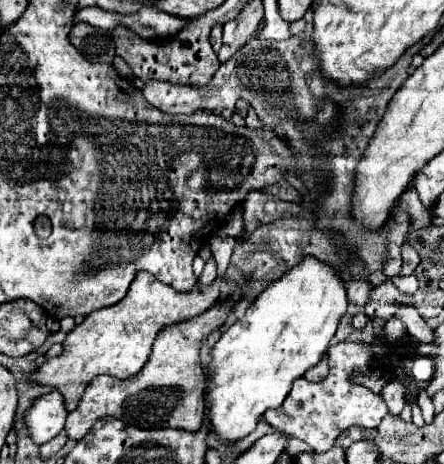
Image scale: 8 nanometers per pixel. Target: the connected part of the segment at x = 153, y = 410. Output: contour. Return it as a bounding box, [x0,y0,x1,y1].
[65,291,243,439]

